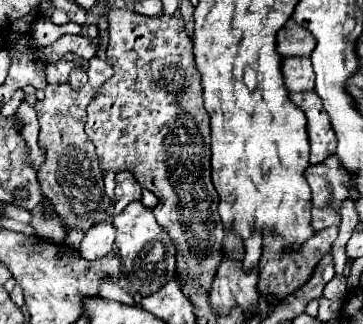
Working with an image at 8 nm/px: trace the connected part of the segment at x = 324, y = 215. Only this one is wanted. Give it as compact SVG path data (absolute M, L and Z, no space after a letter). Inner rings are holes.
M312 207L312 229L320 231L326 229L330 225L340 225L340 215L336 215L336 211L332 211L332 207L324 207L324 209L316 209Z

